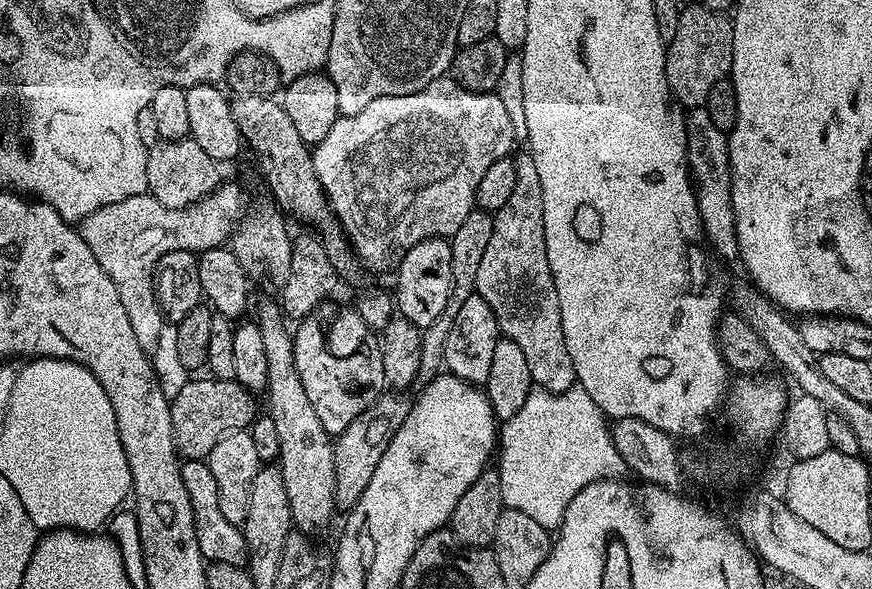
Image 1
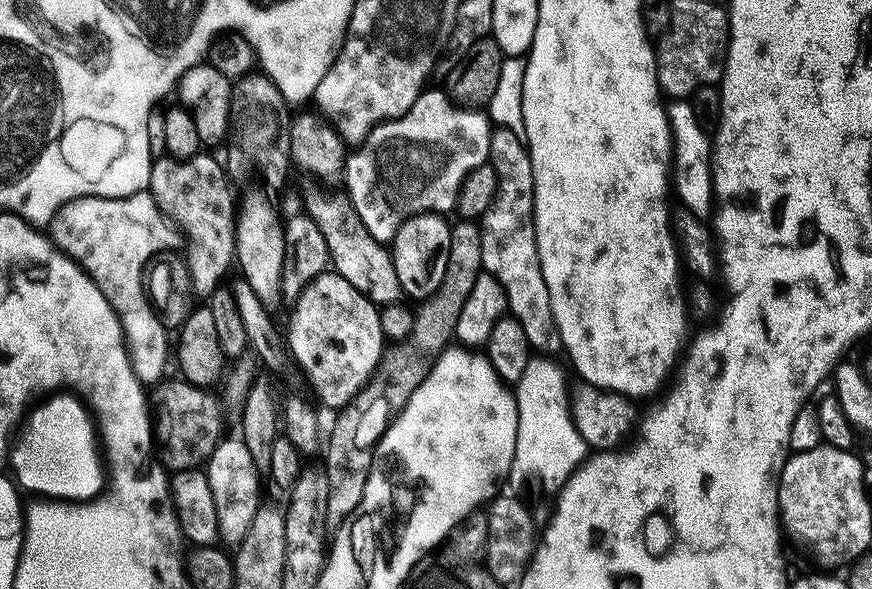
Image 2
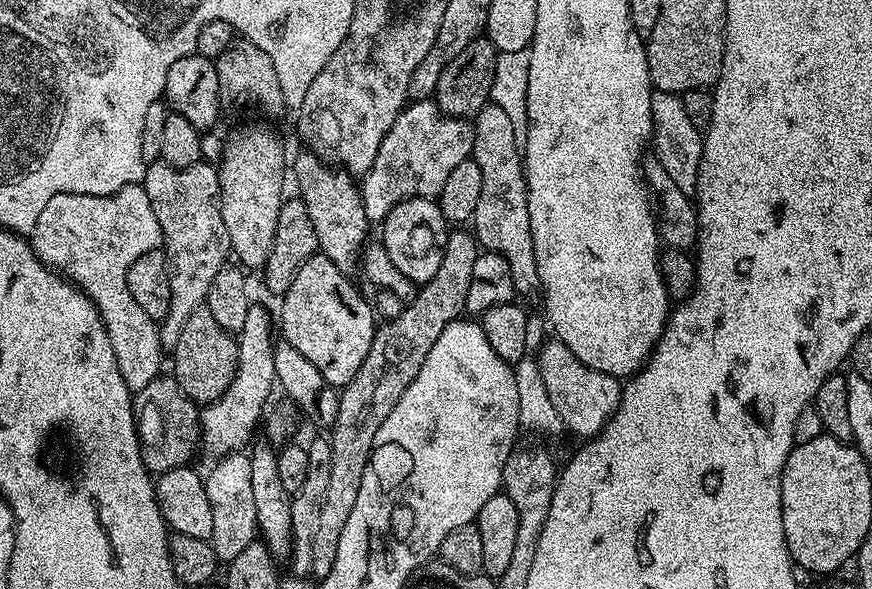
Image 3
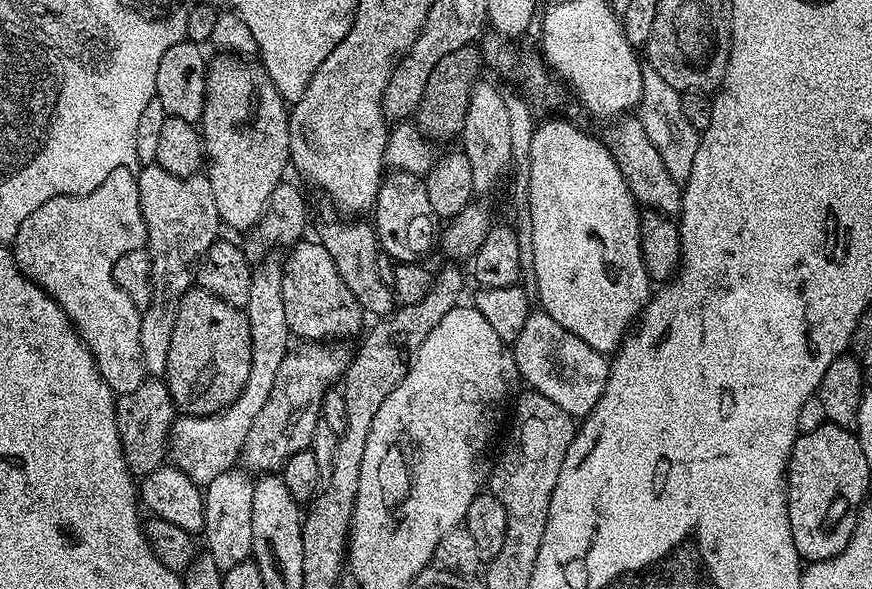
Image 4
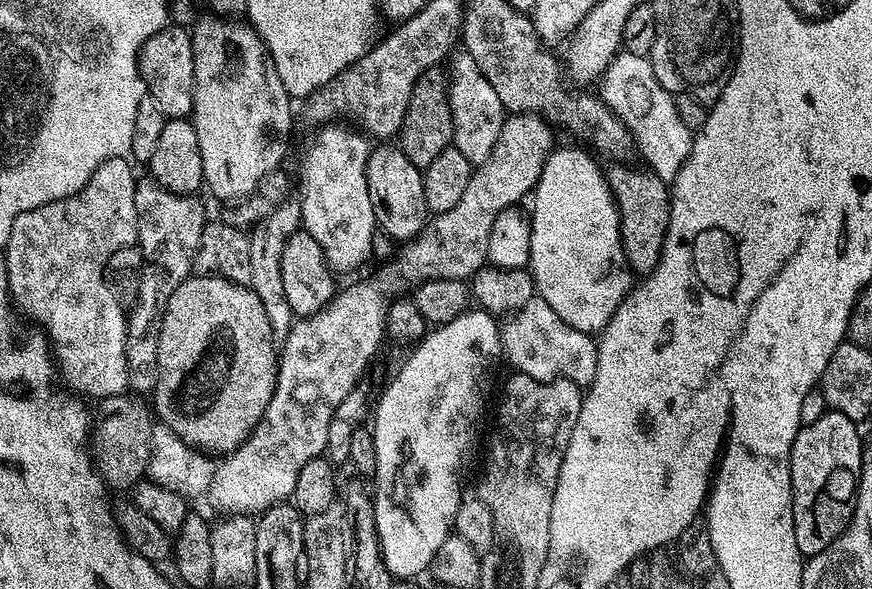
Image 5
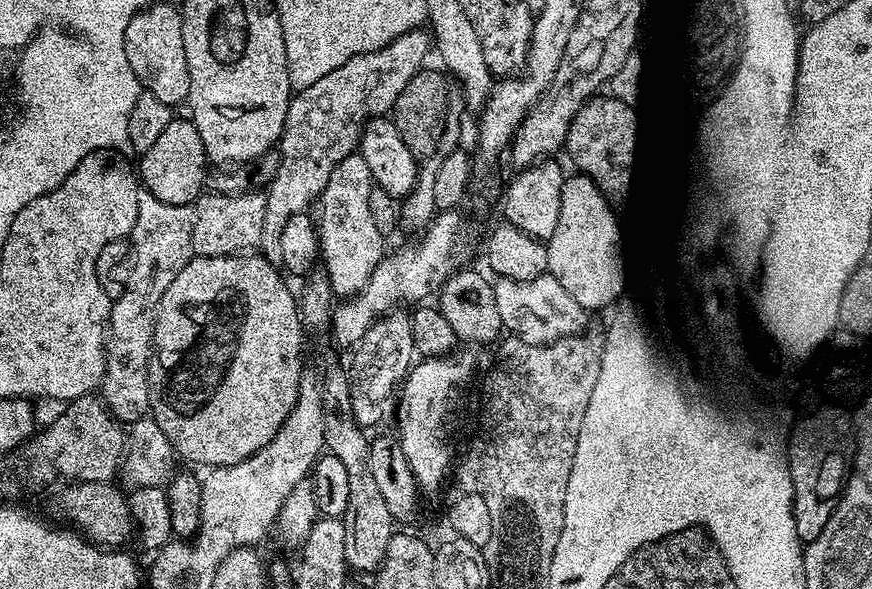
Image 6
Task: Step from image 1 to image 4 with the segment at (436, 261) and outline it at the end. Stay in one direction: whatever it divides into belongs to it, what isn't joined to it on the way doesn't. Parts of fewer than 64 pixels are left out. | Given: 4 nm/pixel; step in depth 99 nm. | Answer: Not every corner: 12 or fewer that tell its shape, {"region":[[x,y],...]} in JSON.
{"region":[[383,177],[374,205],[379,247],[415,264],[438,244],[424,180]]}

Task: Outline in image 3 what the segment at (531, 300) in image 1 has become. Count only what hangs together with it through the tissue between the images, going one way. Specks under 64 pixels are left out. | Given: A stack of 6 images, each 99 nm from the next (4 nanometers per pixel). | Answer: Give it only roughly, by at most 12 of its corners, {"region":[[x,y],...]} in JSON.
{"region":[[501,106],[474,118],[479,247],[540,288],[524,158]]}

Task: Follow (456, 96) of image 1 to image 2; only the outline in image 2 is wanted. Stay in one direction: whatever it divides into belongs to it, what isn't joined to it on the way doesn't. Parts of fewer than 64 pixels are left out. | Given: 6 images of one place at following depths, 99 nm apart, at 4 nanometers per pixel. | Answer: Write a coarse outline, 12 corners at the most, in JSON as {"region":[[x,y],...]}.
{"region":[[444,90],[373,125],[342,167],[369,236],[451,213],[494,124]]}

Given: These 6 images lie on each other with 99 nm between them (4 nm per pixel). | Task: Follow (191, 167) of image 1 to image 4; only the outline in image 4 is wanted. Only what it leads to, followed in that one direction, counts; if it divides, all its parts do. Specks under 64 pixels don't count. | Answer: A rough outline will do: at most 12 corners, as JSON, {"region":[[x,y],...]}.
{"region":[[136,172],[152,305],[149,373],[164,372],[176,305],[222,221],[207,175]]}

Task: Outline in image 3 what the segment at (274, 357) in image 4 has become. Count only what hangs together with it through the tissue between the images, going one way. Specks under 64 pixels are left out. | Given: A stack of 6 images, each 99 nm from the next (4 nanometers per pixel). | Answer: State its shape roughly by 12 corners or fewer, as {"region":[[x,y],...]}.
{"region":[[256,302],[227,390],[200,413],[203,449],[243,451],[274,389],[274,320]]}

